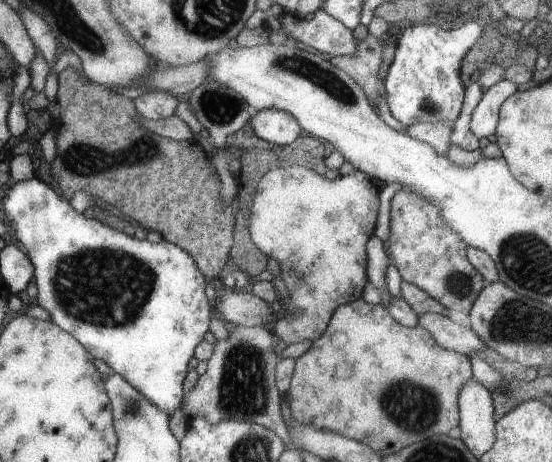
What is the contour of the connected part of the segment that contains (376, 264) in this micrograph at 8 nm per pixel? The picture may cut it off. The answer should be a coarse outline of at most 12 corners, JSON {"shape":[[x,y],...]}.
{"shape":[[377,236],[367,241],[367,275],[382,291],[381,305],[393,297],[385,272],[389,255]]}

